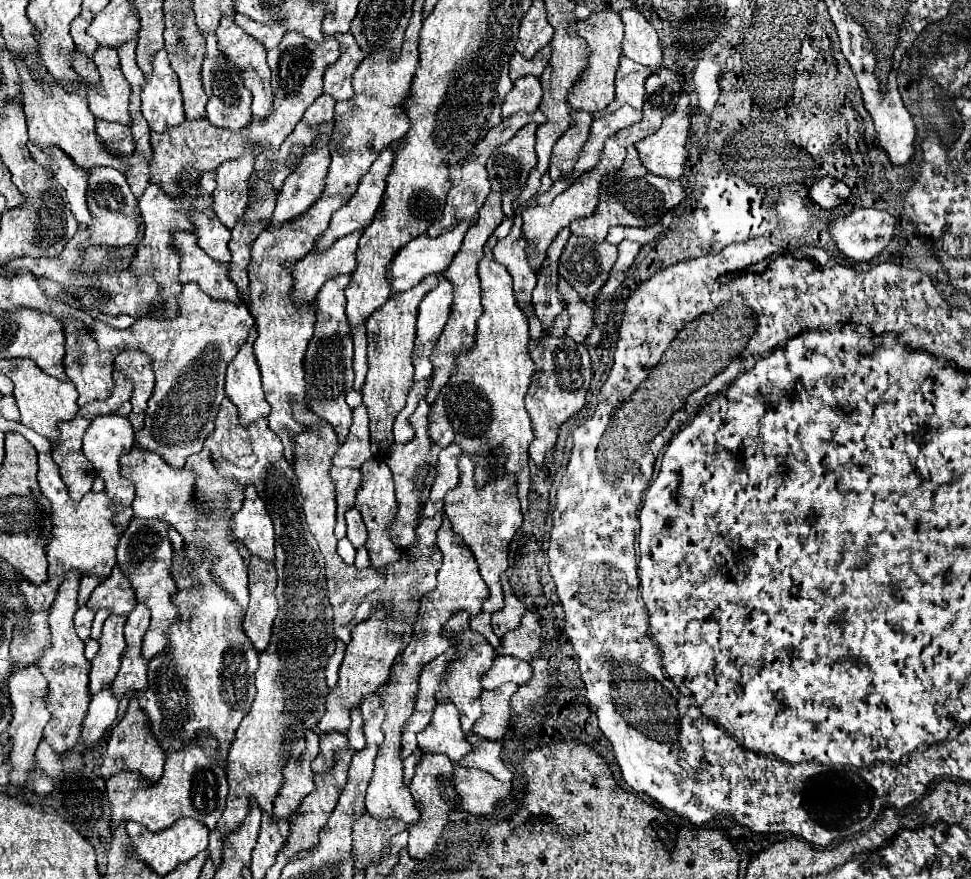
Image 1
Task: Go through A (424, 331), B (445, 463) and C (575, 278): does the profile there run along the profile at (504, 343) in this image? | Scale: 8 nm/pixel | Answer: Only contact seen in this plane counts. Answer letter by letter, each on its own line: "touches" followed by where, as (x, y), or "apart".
A: apart
B: touches (452, 444)
C: apart

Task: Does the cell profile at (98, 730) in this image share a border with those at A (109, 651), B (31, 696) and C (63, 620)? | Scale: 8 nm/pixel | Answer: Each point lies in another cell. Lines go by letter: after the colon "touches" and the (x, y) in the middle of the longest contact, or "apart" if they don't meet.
A: touches (100, 690)
B: apart
C: touches (84, 718)

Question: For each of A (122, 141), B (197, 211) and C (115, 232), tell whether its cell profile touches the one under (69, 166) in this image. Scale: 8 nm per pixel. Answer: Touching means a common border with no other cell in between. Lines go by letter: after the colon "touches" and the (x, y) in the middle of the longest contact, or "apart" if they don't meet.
A: apart
B: apart
C: touches (86, 200)

